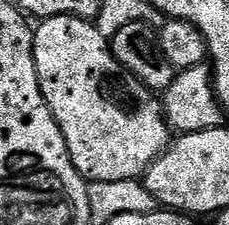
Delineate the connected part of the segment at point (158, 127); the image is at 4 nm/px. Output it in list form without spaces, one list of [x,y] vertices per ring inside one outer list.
[[[53,16],[42,19],[33,33],[33,56],[41,92],[65,136],[69,156],[79,173],[92,182],[142,179],[173,141],[173,131],[163,115],[162,101],[111,55],[110,41],[98,31],[94,21]]]

